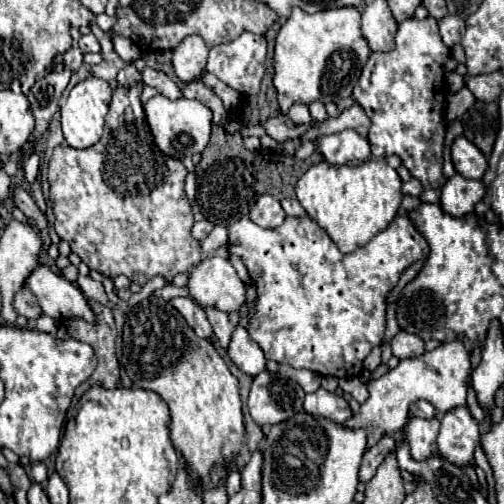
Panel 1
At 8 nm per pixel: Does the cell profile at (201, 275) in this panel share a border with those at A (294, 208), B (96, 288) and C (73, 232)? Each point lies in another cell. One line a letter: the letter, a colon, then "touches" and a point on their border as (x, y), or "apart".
A: apart
B: apart
C: touches (196, 265)

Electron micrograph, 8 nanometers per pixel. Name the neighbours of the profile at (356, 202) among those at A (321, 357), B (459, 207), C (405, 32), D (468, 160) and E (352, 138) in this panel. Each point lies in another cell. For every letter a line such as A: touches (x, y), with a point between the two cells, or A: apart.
A: touches (334, 241)
B: apart
C: touches (378, 157)
D: apart
E: touches (346, 163)

